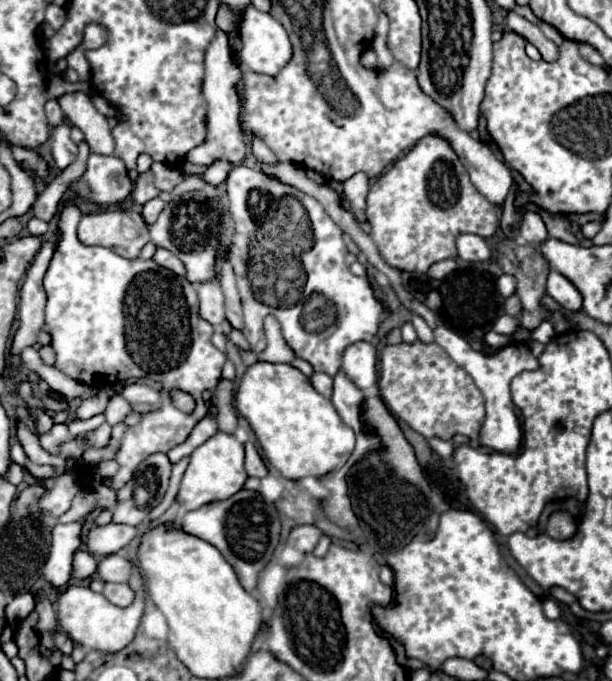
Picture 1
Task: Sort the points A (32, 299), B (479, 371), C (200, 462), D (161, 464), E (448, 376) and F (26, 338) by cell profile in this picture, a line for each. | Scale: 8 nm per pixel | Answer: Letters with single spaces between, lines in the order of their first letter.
A F
B
C
D
E

